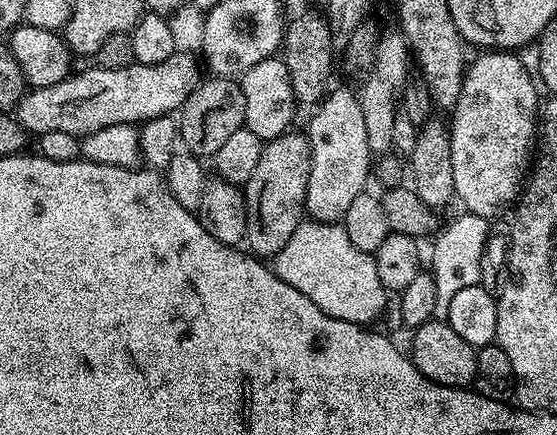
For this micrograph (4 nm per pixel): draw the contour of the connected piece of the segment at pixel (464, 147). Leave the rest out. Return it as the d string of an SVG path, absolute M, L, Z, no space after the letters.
M485 51L480 54L482 57L472 58L471 64L466 68L463 79L463 91L459 91L459 99L456 107L451 111L453 125L448 126L449 142L451 143L451 172L455 175L456 200L462 201L464 208L470 213L480 217L496 218L495 215L504 205L512 206L520 198L523 186L531 172L531 158L535 153L535 138L539 133L539 100L537 101L538 82L534 74L523 67L518 54L513 51Z

